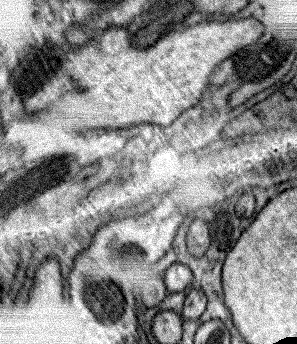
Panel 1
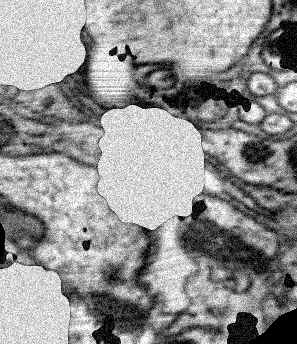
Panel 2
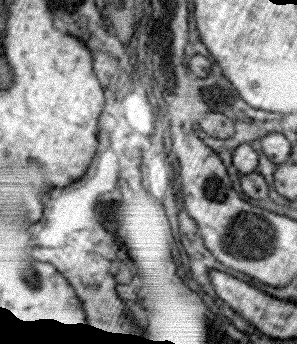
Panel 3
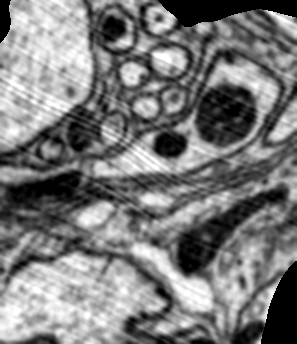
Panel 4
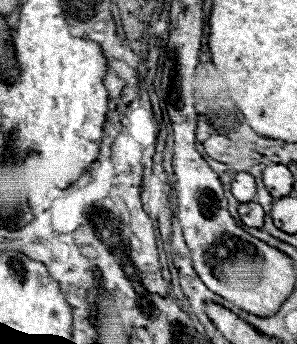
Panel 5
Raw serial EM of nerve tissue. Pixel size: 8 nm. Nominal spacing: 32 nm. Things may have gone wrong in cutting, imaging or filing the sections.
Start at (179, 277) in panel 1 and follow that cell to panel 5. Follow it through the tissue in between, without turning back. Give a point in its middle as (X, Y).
(244, 186)

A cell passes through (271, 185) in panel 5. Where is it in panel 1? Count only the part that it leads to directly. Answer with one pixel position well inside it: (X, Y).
(194, 307)

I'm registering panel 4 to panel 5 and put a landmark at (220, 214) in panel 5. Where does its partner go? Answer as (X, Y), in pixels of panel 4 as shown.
(176, 134)

